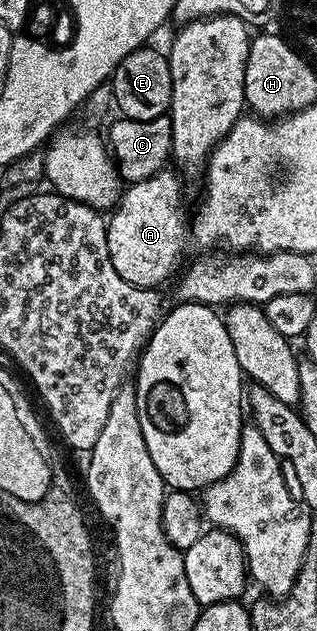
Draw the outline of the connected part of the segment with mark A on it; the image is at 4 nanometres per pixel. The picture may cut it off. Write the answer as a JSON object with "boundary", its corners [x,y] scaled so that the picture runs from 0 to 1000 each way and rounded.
{"boundary":[[[524,265],[476,284],[416,288],[385,304],[379,319],[353,333],[356,345],[338,350],[338,398],[350,404],[350,417],[363,417],[363,429],[401,442],[401,448],[432,452],[442,458],[508,455],[533,439],[533,431],[558,420],[558,412],[584,401],[584,387],[596,382],[596,363],[584,358],[584,338],[571,333],[571,293],[558,281]]]}

